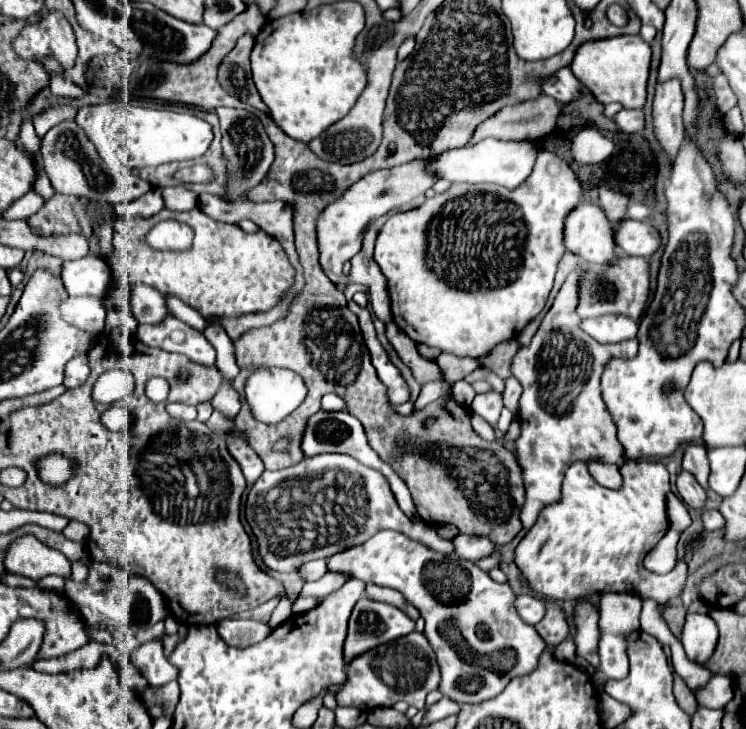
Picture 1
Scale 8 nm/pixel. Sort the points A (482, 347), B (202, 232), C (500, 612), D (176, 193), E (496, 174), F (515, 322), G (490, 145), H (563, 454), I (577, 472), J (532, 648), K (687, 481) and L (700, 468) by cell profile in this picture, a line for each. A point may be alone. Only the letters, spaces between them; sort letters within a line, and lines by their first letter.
A F
B
C J
D
E G
H
I
K
L

